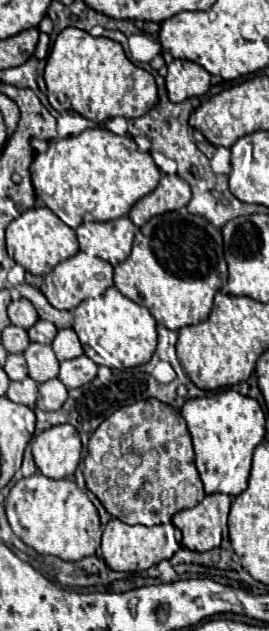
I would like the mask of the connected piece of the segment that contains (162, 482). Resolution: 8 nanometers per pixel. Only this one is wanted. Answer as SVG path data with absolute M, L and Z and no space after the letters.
M144 399L120 407L92 433L84 479L112 517L128 525L160 525L206 497L194 459L192 437L180 411L158 399Z

